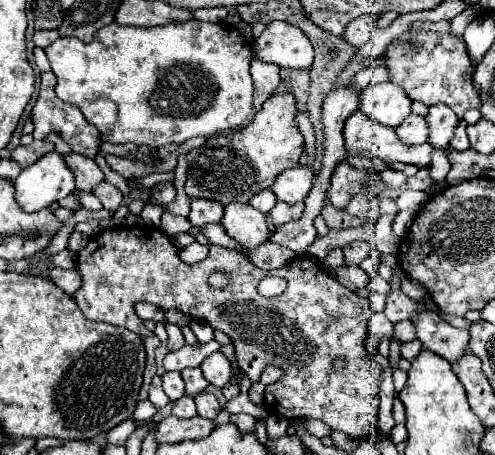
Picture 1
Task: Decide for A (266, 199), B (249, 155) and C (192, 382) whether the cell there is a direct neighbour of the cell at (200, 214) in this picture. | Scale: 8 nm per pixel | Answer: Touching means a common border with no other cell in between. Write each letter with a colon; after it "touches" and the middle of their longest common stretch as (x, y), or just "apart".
A: apart
B: touches (209, 200)
C: apart

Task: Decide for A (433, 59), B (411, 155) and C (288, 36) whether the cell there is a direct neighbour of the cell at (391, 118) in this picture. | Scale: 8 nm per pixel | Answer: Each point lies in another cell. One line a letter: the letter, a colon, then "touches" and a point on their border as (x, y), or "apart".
A: touches (402, 89)
B: touches (375, 120)
C: apart

